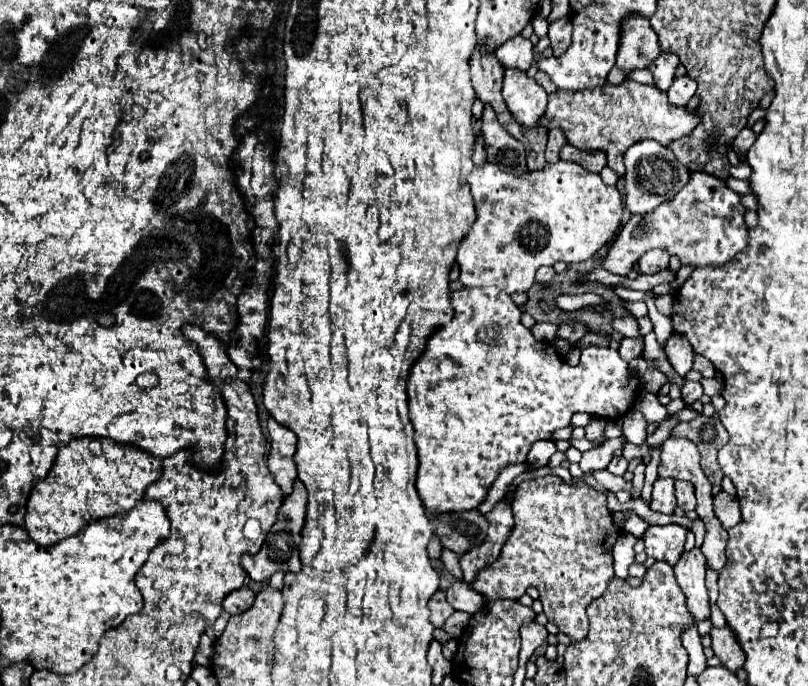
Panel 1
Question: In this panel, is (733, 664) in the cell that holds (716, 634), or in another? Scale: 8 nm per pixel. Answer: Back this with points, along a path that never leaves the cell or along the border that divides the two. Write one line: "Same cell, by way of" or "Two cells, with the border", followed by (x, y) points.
Same cell, by way of (724, 650), (734, 661)

